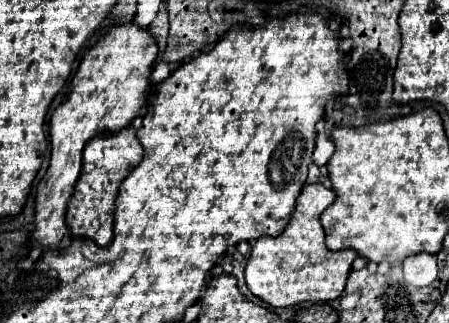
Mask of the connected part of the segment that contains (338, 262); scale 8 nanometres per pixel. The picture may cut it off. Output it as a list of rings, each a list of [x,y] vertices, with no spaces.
[[[322,183],[304,185],[298,197],[296,209],[290,223],[276,237],[260,237],[254,241],[250,261],[246,265],[246,285],[252,295],[270,303],[272,307],[292,307],[298,303],[322,303],[338,299],[344,291],[352,261],[358,253],[330,251],[324,245],[324,229],[320,225],[320,215],[330,203],[336,201],[334,189]]]

